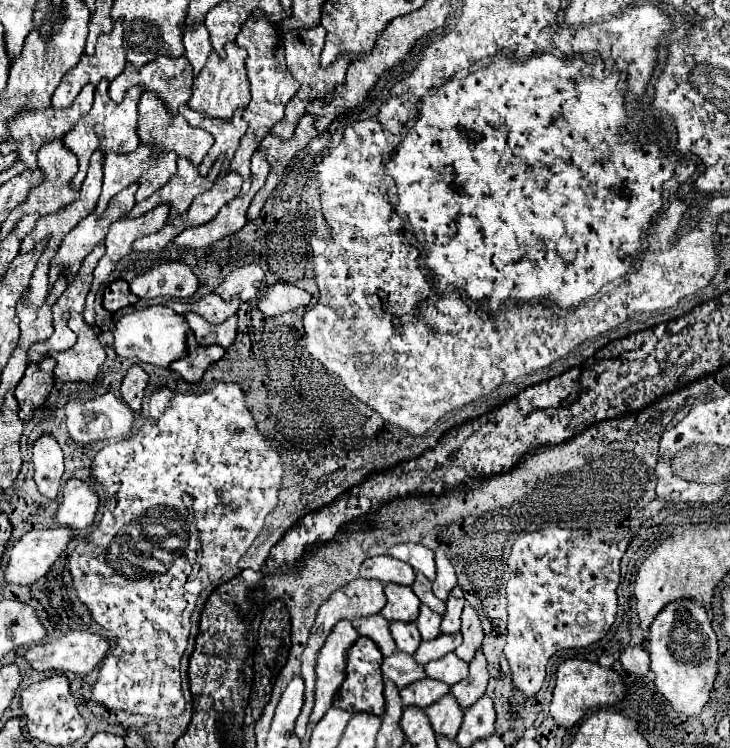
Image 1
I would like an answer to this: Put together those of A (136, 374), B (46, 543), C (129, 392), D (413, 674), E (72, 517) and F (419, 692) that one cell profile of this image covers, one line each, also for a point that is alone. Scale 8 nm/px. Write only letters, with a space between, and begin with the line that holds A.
A C
B
D
E
F

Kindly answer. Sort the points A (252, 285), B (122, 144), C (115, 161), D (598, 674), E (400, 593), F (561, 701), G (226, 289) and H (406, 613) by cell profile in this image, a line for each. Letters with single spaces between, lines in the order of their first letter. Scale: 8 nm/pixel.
A G
B
C
D F
E H

